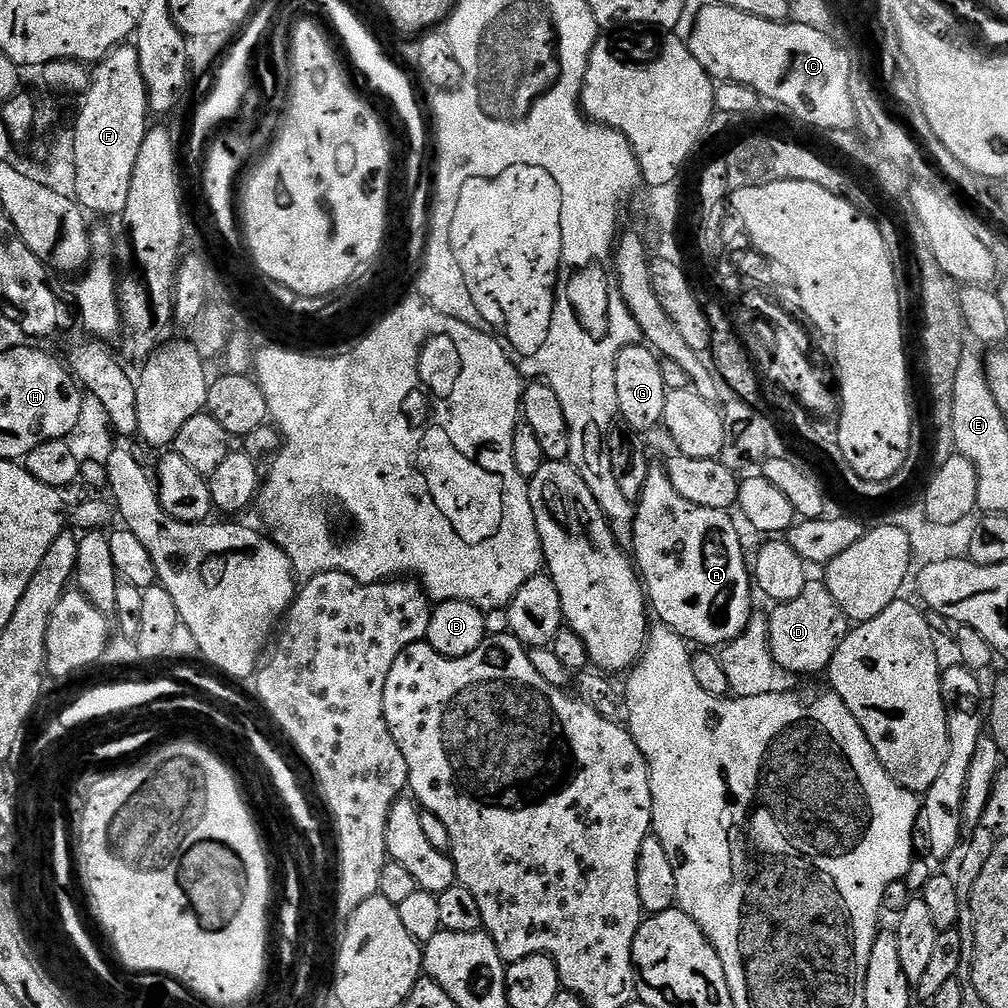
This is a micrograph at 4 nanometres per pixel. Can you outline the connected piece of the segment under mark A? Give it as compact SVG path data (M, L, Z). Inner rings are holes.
M658 466L650 468L645 489L634 507L636 516L630 552L655 619L667 628L674 629L683 640L708 650L716 650L734 642L746 630L754 611L754 581L749 557L744 557L740 532L735 522L728 517L729 513L725 510L710 510L706 506L694 506L694 502L682 498L682 494L670 486L667 471Z

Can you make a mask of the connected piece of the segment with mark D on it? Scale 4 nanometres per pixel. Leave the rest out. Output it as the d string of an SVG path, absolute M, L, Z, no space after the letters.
M809 578L806 590L785 604L775 605L768 612L769 648L777 669L785 668L796 676L812 676L815 672L827 673L830 662L848 637L850 621L848 616L834 602L827 583L823 579Z

